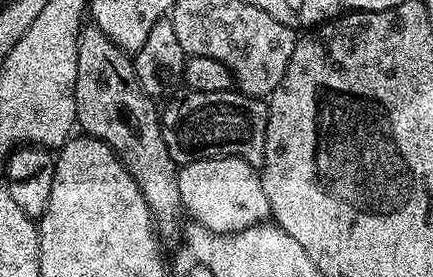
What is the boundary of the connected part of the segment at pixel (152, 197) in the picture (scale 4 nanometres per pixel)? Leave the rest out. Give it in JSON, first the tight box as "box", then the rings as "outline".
{"box":[75,24,183,242],"outline":[[[95,24],[82,27],[80,41],[77,43],[76,60],[75,110],[80,131],[84,135],[93,137],[94,140],[102,140],[121,159],[121,165],[131,174],[131,178],[135,178],[147,202],[149,213],[153,216],[158,237],[165,242],[180,241],[182,239],[183,205],[179,194],[179,166],[173,161],[171,154],[167,154],[167,142],[163,142],[161,133],[159,108],[158,105],[153,105],[156,104],[154,97],[148,96],[143,86],[139,86],[138,76],[135,74],[132,59],[128,53],[111,42]]]}

